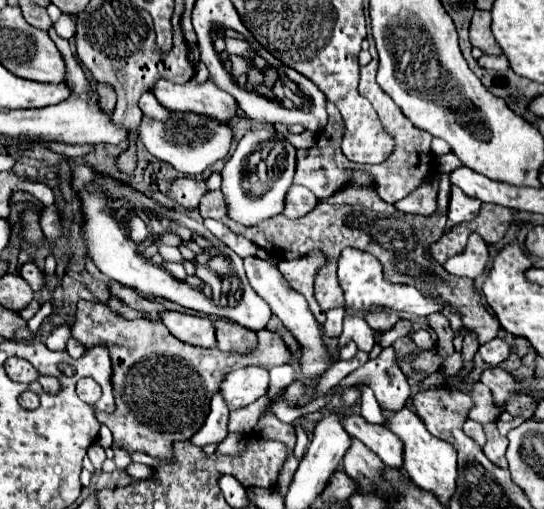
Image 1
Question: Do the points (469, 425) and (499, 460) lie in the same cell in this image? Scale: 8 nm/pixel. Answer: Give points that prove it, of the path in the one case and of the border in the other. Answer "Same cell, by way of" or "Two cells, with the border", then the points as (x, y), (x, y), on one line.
Two cells, with the border (482, 447), (484, 447), (486, 441), (483, 425)

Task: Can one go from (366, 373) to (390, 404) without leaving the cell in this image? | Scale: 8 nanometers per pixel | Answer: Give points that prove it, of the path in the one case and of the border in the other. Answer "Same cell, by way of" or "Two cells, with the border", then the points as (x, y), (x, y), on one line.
Same cell, by way of (383, 385)

